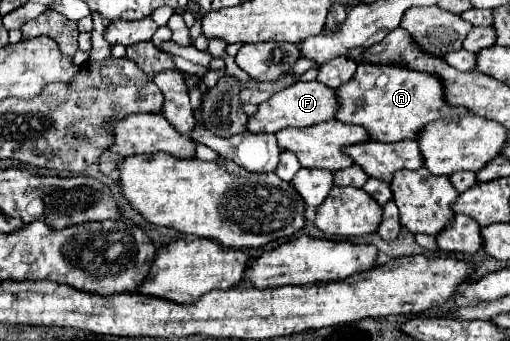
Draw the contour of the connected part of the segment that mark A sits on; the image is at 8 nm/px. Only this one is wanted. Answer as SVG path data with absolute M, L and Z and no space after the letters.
M358 64L354 78L338 86L336 100L336 120L362 126L374 142L400 142L416 138L416 132L428 122L454 114L468 114L466 110L446 104L442 98L442 82L438 82L432 74L406 70L402 66Z

